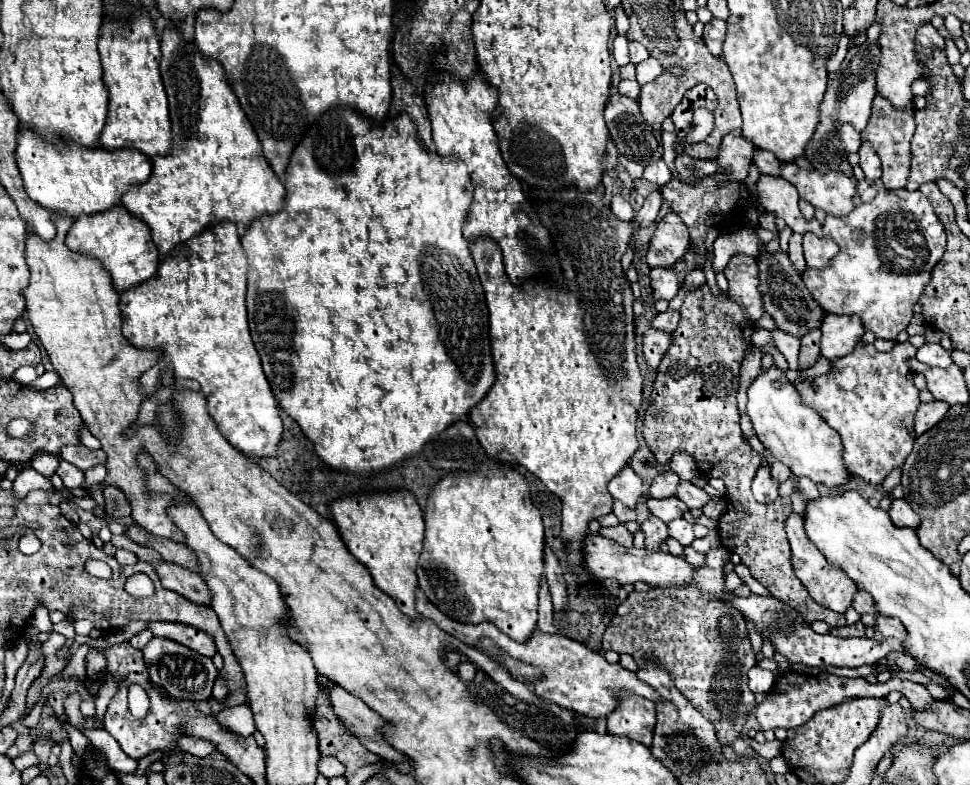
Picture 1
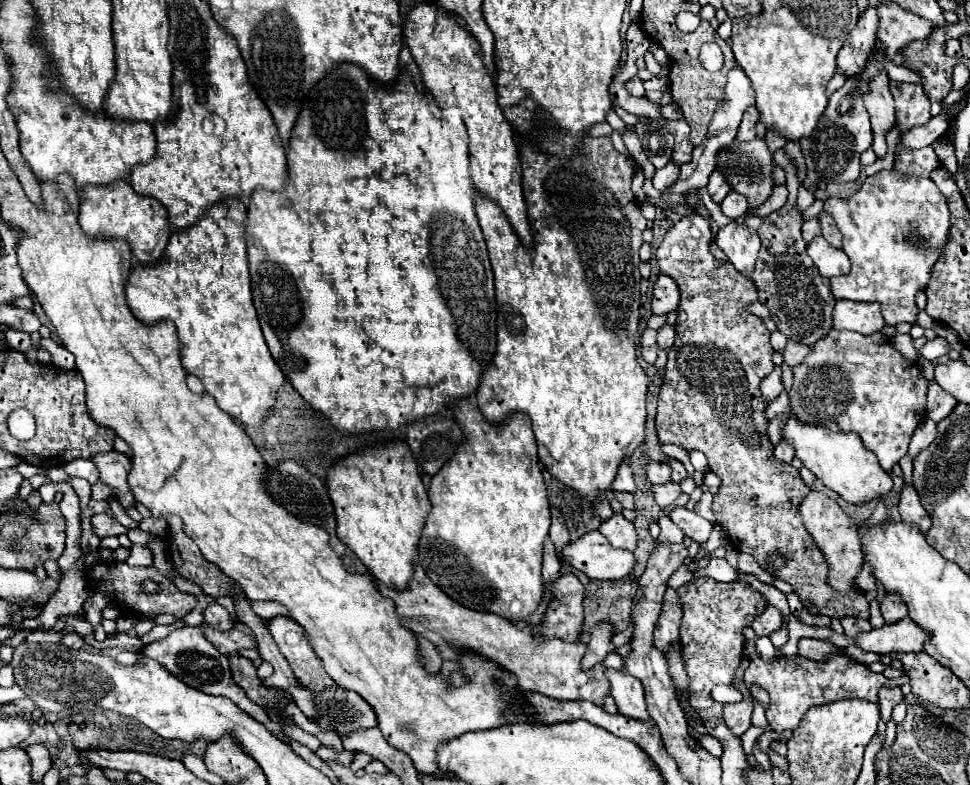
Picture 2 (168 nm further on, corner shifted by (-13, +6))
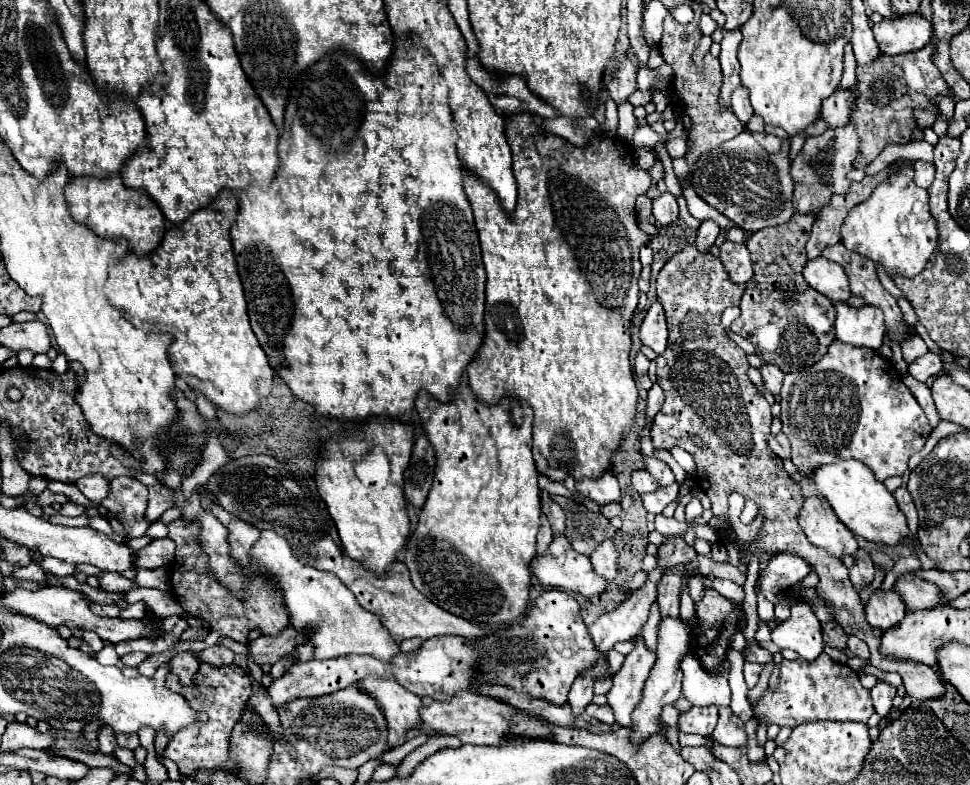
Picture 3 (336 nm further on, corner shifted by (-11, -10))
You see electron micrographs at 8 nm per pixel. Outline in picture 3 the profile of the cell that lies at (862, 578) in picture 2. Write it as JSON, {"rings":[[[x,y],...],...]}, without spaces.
{"rings":[[[859,550],[859,554],[855,556],[855,566],[849,570],[849,578],[853,582],[853,586],[859,590],[863,586],[869,586],[875,578],[875,566],[873,566],[873,560],[869,556],[869,552],[865,550]]]}

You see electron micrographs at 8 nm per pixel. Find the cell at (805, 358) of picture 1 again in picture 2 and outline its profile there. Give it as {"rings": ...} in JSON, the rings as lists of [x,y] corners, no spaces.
{"rings":[[[787,342],[785,344],[785,350],[783,350],[783,362],[789,364],[789,366],[795,366],[799,364],[811,350],[799,342]]]}

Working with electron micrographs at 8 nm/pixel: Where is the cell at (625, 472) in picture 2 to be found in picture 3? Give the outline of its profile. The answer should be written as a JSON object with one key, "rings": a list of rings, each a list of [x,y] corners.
{"rings":[[[605,472],[599,480],[583,480],[577,482],[577,490],[591,498],[597,504],[609,504],[609,502],[619,502],[621,500],[621,488],[617,478],[611,472]]]}

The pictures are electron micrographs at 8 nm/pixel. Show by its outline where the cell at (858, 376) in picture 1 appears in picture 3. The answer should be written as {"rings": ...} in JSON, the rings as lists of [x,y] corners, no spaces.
{"rings":[[[839,340],[829,346],[827,354],[819,362],[785,376],[781,388],[781,422],[783,434],[791,442],[791,460],[803,476],[809,476],[817,464],[831,464],[835,458],[857,458],[865,462],[879,482],[891,476],[903,476],[907,460],[923,448],[931,434],[923,408],[903,384],[895,366],[878,351],[841,344]]]}

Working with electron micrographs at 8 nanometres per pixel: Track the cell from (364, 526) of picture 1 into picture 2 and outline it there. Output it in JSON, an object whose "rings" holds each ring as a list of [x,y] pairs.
{"rings":[[[387,442],[369,450],[359,450],[335,462],[327,472],[327,490],[337,516],[339,540],[369,568],[369,572],[389,588],[407,588],[413,576],[417,542],[431,510],[427,490],[407,442]]]}

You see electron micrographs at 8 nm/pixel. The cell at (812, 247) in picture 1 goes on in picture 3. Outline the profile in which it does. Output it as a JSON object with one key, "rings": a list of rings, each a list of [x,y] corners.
{"rings":[[[823,256],[809,260],[803,268],[803,276],[811,288],[825,294],[831,302],[845,302],[851,296],[845,270],[837,262],[831,262]]]}

